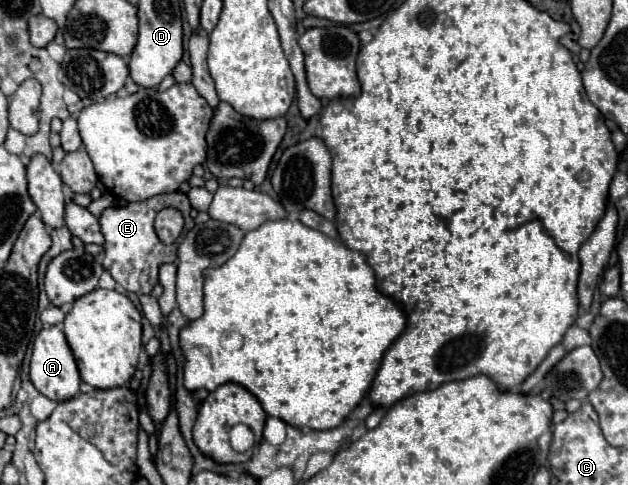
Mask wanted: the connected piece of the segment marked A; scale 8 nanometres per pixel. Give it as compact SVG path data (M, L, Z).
M58 325L52 327L44 327L34 341L34 351L32 351L32 361L30 361L30 379L34 383L34 387L54 399L54 401L66 401L72 399L74 395L80 393L80 373L74 361L74 355L68 347L68 341L64 337L64 331Z

